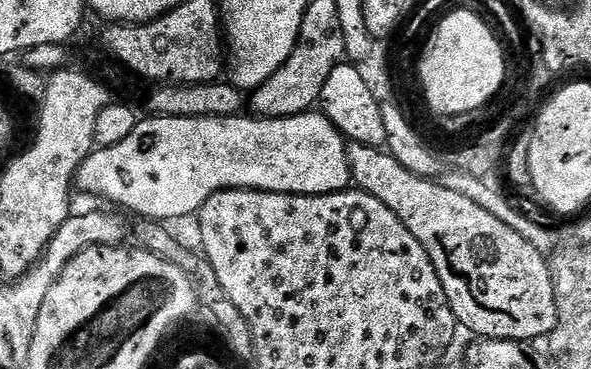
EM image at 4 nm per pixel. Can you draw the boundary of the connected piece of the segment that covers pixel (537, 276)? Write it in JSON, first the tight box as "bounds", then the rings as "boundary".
{"bounds":[347,142,557,342],"boundary":[[[348,142],[347,156],[351,170],[352,184],[358,190],[369,193],[381,201],[381,205],[389,205],[393,213],[421,241],[421,249],[429,253],[429,261],[433,261],[433,269],[437,269],[437,277],[441,277],[441,285],[446,300],[453,309],[456,324],[475,334],[476,338],[513,340],[515,342],[534,342],[535,339],[546,338],[557,325],[557,307],[551,277],[551,264],[548,256],[539,251],[517,229],[509,229],[505,221],[497,221],[493,213],[485,213],[477,201],[469,201],[469,197],[461,197],[461,193],[453,193],[453,189],[444,187],[442,182],[431,177],[415,175],[397,157],[382,147],[370,147],[360,143]]]}

